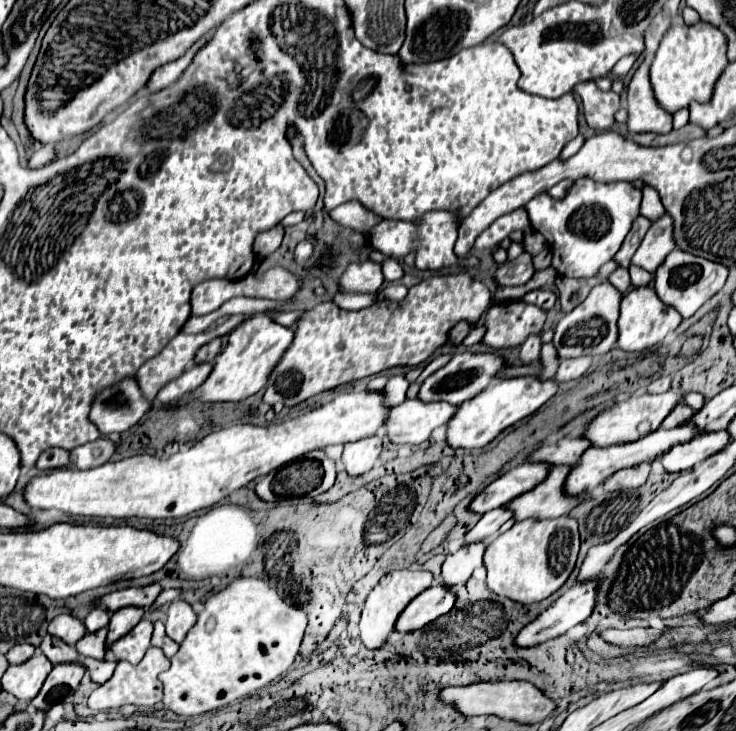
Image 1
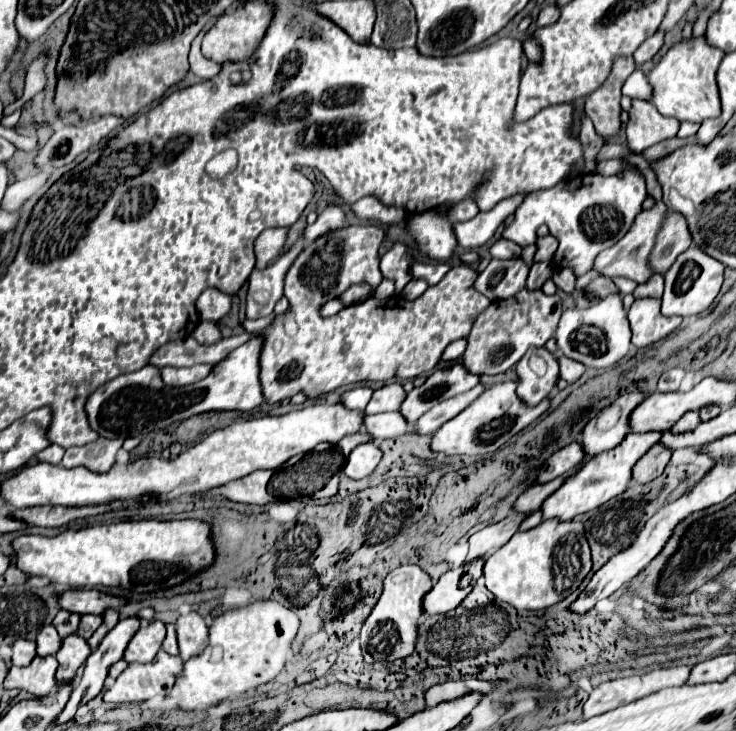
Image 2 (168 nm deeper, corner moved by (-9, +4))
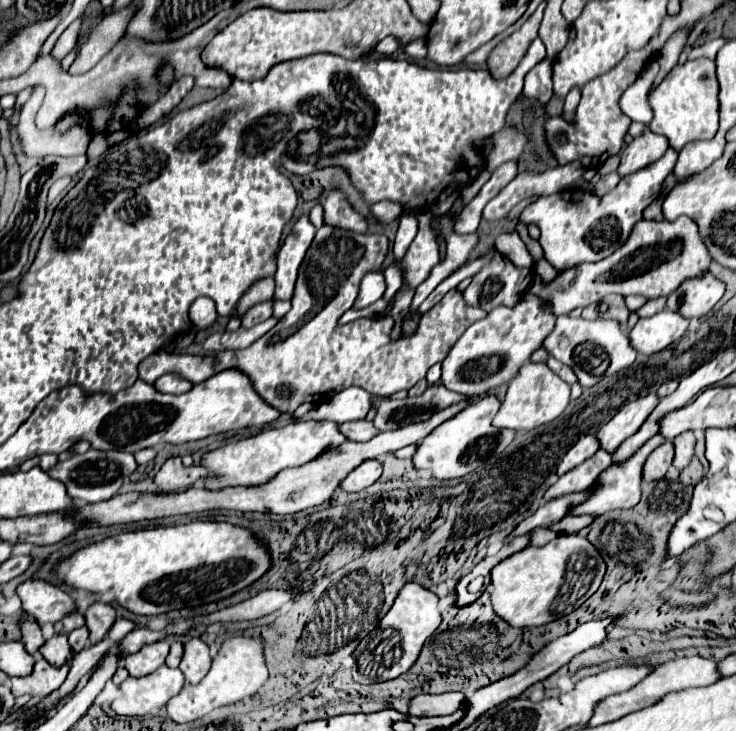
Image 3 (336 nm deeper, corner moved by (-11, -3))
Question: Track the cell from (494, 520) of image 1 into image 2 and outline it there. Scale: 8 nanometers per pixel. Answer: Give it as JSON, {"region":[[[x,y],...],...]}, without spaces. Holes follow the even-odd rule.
{"region":[[[575,468],[575,470],[569,472],[569,474],[563,474],[563,478],[555,478],[555,480],[551,480],[551,482],[531,486],[525,494],[521,494],[521,496],[517,498],[517,502],[515,502],[515,506],[513,506],[515,512],[535,512],[535,510],[539,510],[541,504],[545,502],[545,498],[549,498],[549,496],[551,496],[569,476],[573,476],[577,470],[579,470],[579,468]]]}

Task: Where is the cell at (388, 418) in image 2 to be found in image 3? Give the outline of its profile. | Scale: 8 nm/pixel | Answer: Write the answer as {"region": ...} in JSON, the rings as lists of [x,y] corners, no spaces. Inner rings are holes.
{"region":[[[367,419],[349,421],[349,423],[343,423],[339,427],[345,433],[345,437],[351,441],[369,441],[371,437],[375,437],[379,433],[377,427],[373,425],[373,421],[367,421]]]}

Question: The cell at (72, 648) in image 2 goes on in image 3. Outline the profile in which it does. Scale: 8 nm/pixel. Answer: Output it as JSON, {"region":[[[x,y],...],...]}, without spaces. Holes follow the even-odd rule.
{"region":[[[55,635],[55,637],[51,637],[51,639],[47,641],[47,645],[43,645],[41,655],[43,655],[51,665],[61,667],[61,665],[65,665],[65,663],[69,663],[69,661],[73,659],[75,651],[71,649],[71,645],[69,645],[69,641],[67,641],[65,635]]]}

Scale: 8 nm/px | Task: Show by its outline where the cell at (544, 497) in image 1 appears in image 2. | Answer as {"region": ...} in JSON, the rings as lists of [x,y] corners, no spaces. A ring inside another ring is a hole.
{"region":[[[631,432],[617,448],[607,450],[605,454],[597,454],[597,456],[585,460],[583,466],[581,466],[581,470],[573,478],[565,480],[563,486],[543,502],[543,506],[541,506],[543,520],[559,518],[559,520],[567,522],[567,520],[573,520],[579,514],[585,514],[589,510],[595,510],[595,508],[603,506],[611,498],[623,494],[627,490],[627,486],[629,486],[631,470],[633,470],[635,462],[651,446],[655,446],[659,440],[661,440],[661,432],[645,432],[645,434]]]}

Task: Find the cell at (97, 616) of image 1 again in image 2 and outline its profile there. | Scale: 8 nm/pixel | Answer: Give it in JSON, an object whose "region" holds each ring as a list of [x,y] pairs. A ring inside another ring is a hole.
{"region":[[[85,614],[85,616],[81,616],[81,622],[79,622],[79,630],[77,630],[77,636],[81,636],[81,638],[89,638],[97,628],[99,628],[99,624],[101,624],[103,620],[101,620],[101,616],[95,616],[95,614]]]}

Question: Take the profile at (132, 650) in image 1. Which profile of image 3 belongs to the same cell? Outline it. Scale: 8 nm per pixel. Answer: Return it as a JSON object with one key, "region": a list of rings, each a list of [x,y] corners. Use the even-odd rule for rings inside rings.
{"region":[[[161,639],[155,643],[143,645],[143,649],[139,653],[125,657],[123,665],[131,677],[143,677],[143,675],[153,673],[157,667],[161,667],[165,663],[167,653],[169,653],[169,641]]]}

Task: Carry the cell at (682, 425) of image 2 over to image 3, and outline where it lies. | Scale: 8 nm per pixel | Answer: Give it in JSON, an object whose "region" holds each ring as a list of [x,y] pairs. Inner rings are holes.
{"region":[[[685,431],[681,433],[679,437],[673,439],[673,445],[675,445],[675,459],[673,459],[673,465],[677,469],[683,469],[689,465],[691,457],[693,457],[693,447],[695,447],[695,433],[693,431]]]}

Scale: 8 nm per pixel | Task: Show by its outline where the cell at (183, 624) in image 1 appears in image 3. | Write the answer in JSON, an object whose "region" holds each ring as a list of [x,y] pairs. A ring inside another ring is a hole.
{"region":[[[191,637],[185,643],[185,653],[179,663],[179,669],[183,671],[187,683],[199,683],[207,675],[209,667],[211,667],[211,655],[207,643],[201,641],[199,637]]]}

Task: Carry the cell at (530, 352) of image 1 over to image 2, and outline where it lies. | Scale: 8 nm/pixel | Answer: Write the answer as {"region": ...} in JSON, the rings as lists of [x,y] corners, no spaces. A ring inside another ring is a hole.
{"region":[[[533,348],[517,364],[517,396],[527,406],[537,406],[541,400],[551,398],[557,388],[557,360],[545,348]]]}

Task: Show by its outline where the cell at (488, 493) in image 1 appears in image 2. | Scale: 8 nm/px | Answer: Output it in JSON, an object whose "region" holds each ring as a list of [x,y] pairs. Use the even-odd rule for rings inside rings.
{"region":[[[571,442],[569,446],[561,448],[559,452],[555,452],[543,466],[541,470],[541,476],[539,476],[539,482],[549,482],[569,470],[573,470],[575,466],[579,466],[585,458],[585,452],[583,452],[583,446],[579,442]]]}

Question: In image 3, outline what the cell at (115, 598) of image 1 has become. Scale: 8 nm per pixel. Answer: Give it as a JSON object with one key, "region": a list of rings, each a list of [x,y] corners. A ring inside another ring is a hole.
{"region":[[[29,579],[17,587],[17,593],[23,601],[23,609],[31,613],[39,625],[57,623],[65,615],[79,611],[75,601],[65,591],[45,581]]]}

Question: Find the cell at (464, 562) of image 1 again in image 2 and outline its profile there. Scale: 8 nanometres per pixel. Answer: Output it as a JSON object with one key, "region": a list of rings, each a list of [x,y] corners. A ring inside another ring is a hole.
{"region":[[[513,512],[511,516],[507,516],[505,520],[497,522],[497,524],[489,524],[487,528],[483,528],[481,532],[475,532],[469,538],[469,554],[467,560],[479,558],[479,556],[489,556],[495,550],[499,550],[503,544],[509,542],[509,538],[519,530],[521,522],[527,518],[529,514],[517,514]]]}

